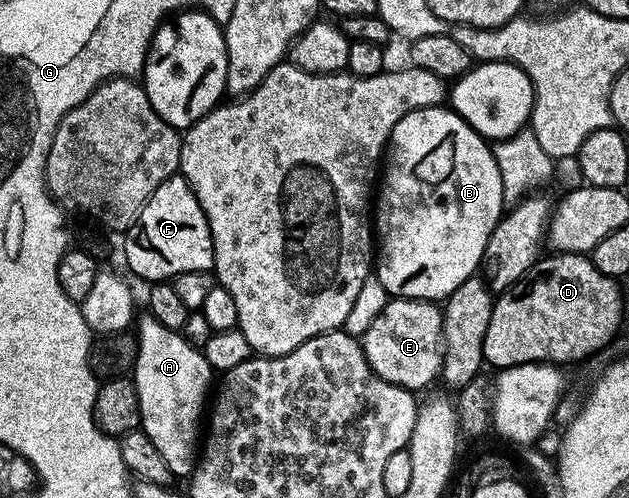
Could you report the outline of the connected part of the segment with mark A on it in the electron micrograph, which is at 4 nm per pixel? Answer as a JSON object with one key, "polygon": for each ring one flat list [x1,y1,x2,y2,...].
{"polygon":[[149,313,137,320,136,338,138,360,132,380,138,390,142,410,141,430,152,437,156,449,160,449,164,461,168,461,168,469,172,469,174,476,193,476,200,455,198,426,201,423,203,426,204,412,211,394,210,382,216,379,216,372,208,365,205,354,199,348,193,347,175,332,164,329,164,325,160,325,160,321,153,319]]}

